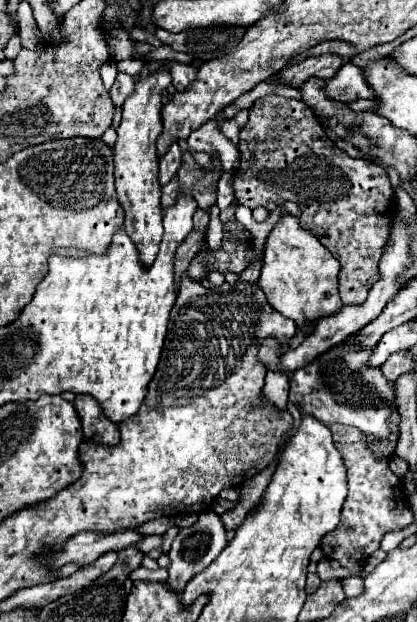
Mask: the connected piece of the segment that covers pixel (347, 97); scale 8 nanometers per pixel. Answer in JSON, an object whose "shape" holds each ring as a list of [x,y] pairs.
{"shape":[[[345,63],[339,67],[335,77],[325,83],[325,95],[329,95],[329,99],[351,103],[355,99],[371,99],[373,89],[367,85],[361,67]]]}

